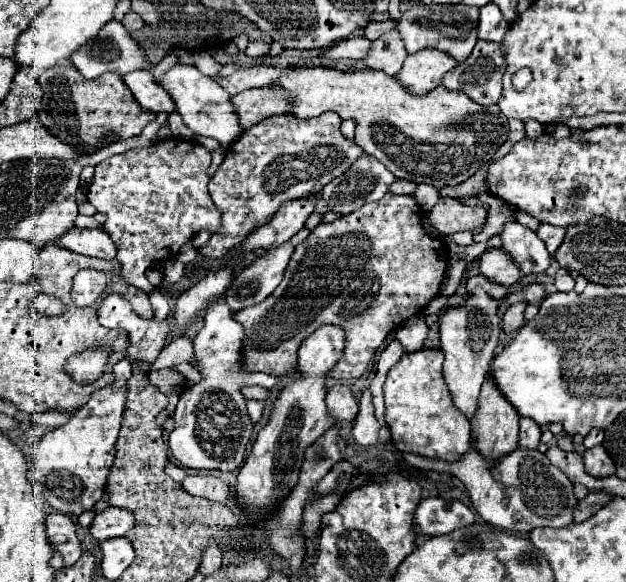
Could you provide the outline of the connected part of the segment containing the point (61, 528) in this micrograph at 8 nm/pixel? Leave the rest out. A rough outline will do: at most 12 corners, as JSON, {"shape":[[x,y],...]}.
{"shape":[[46,516],[46,538],[64,566],[82,554],[70,516]]}

